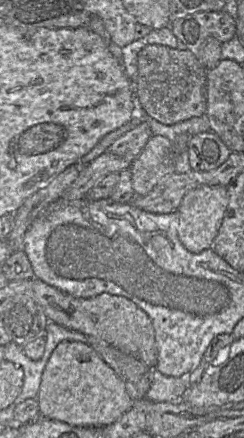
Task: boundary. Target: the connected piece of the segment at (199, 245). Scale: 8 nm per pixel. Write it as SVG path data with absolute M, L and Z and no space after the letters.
M203 185L188 191L184 195L176 211L178 215L177 235L187 251L197 254L212 247L227 204L226 186Z

